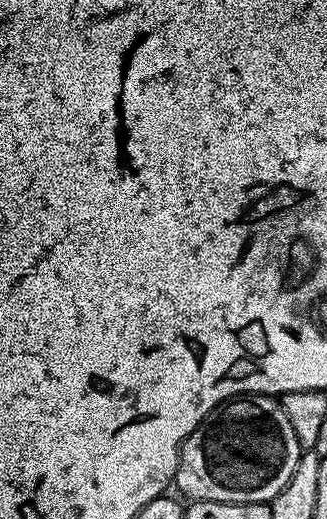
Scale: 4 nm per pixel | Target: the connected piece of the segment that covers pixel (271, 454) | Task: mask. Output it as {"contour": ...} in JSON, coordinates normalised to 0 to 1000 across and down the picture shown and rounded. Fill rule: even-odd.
{"contour":[[[743,761],[670,776],[630,800],[630,809],[557,854],[544,881],[544,909],[529,936],[547,938],[572,963],[685,965],[688,969],[823,969],[881,934],[927,871],[905,850],[859,775],[823,761]]]}

